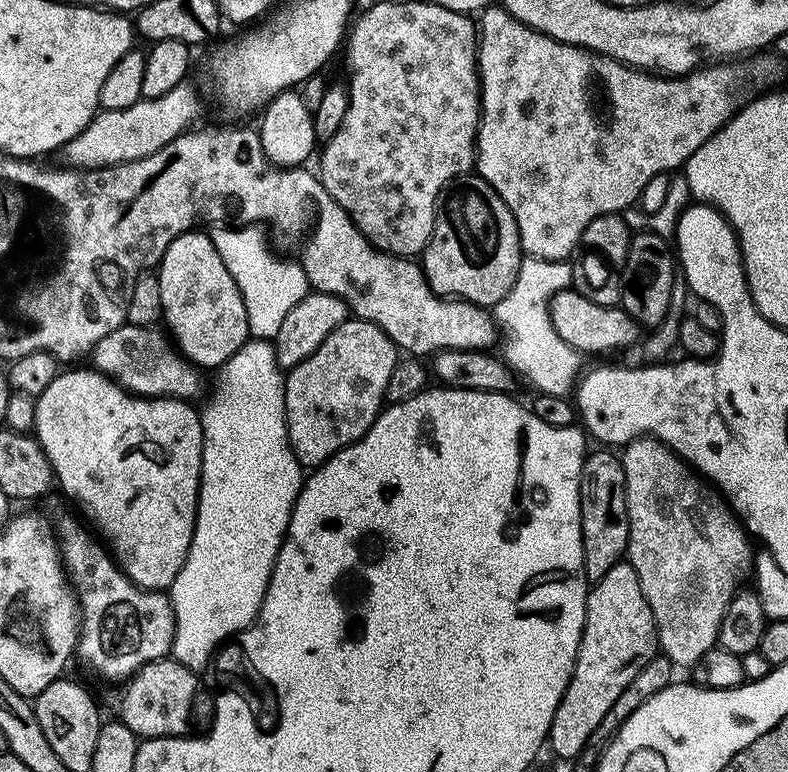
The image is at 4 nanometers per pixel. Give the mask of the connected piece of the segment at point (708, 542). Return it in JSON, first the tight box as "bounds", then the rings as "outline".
{"bounds":[622,438,754,670],"outline":[[[651,438],[631,440],[623,449],[622,459],[624,461],[624,473],[626,474],[626,506],[628,507],[628,525],[630,526],[626,560],[627,563],[634,566],[634,570],[638,574],[638,582],[642,586],[642,594],[654,614],[659,651],[667,656],[673,665],[680,667],[681,664],[684,670],[688,670],[691,669],[692,665],[699,662],[702,654],[706,654],[706,650],[717,647],[720,638],[720,627],[732,597],[736,595],[738,589],[743,585],[740,583],[747,576],[749,579],[750,573],[753,571],[754,548],[748,545],[749,537],[746,535],[741,521],[734,515],[731,507],[719,495],[716,495],[717,497],[708,496],[707,490],[704,489],[706,487],[705,481],[689,465],[685,464],[672,449],[667,448],[663,442]]]}

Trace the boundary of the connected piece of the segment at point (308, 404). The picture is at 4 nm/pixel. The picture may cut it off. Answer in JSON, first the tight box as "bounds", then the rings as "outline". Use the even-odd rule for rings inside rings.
{"bounds":[284,318,398,470],"outline":[[[349,318],[328,335],[302,362],[287,369],[284,377],[286,430],[294,458],[305,470],[315,470],[346,446],[355,444],[370,430],[370,426],[385,407],[386,382],[398,359],[398,349],[392,339],[369,320]]]}

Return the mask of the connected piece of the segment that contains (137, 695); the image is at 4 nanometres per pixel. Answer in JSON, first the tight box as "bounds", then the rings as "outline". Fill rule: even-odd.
{"bounds":[118,658,196,740],"outline":[[[171,658],[146,662],[136,673],[128,677],[123,685],[124,693],[120,696],[120,712],[118,718],[140,740],[153,740],[167,736],[183,736],[192,724],[192,707],[196,704],[196,676],[193,669],[182,666],[182,662]]]}

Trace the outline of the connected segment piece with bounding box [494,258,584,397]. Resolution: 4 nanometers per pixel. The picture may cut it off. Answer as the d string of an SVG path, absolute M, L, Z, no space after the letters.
M521 259L514 286L494 305L494 319L512 328L512 352L502 356L504 362L521 379L526 378L539 393L569 397L576 388L583 355L569 346L554 330L548 301L555 292L565 291L572 282L572 265L563 260Z

